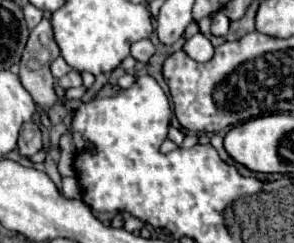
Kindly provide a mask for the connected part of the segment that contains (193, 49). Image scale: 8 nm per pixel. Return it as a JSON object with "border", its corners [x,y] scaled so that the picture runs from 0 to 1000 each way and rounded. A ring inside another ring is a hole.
{"border":[[[663,136],[650,160],[636,160],[622,185],[622,210],[663,251],[711,251],[724,235],[718,169],[684,136]]]}

